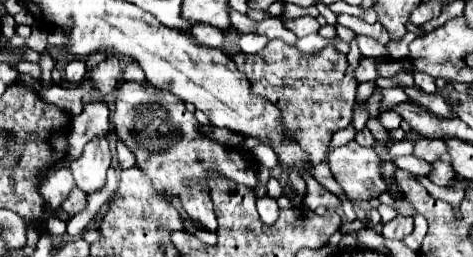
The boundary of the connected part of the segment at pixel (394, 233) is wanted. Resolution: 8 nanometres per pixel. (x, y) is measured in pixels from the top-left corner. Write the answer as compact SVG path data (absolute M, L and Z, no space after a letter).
M397 215L393 221L389 221L389 223L385 223L383 225L383 237L387 237L387 239L403 239L405 235L409 235L413 231L413 219L409 219L409 217L401 217L401 215Z

